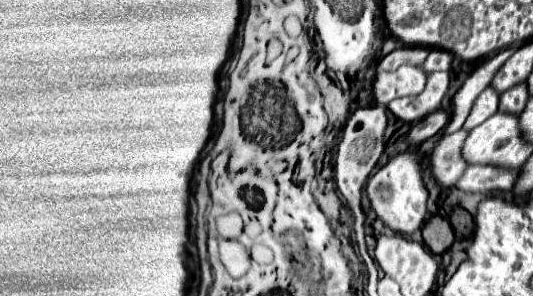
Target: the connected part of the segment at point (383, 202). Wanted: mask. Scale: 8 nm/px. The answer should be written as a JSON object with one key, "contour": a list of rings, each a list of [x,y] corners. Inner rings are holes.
{"contour":[[[408,149],[392,157],[382,169],[378,169],[366,183],[366,195],[376,217],[396,235],[412,235],[424,227],[428,191],[422,183],[422,165],[414,149]]]}

